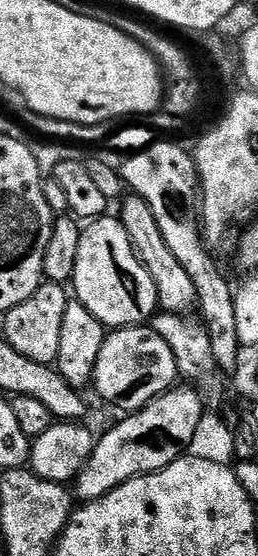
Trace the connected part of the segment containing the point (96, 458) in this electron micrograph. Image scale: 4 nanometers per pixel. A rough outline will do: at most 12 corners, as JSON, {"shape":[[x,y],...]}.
{"shape":[[192,387],[160,393],[96,438],[75,478],[88,503],[188,450]]}

